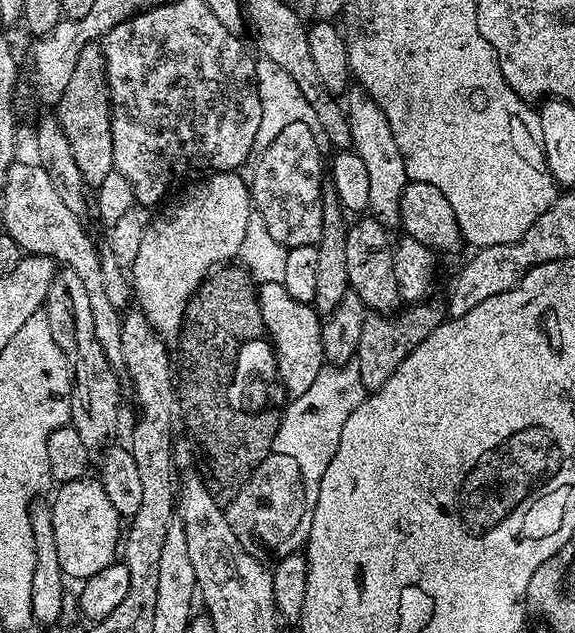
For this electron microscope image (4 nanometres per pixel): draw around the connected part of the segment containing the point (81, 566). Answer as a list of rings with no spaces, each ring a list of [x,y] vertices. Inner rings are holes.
[[[84,477],[69,481],[58,490],[55,503],[50,504],[57,561],[61,561],[61,570],[68,580],[82,581],[116,562],[121,547],[121,516],[113,501],[109,501],[98,478]]]

